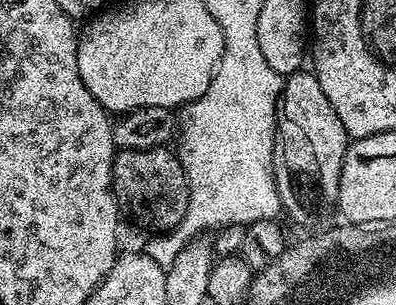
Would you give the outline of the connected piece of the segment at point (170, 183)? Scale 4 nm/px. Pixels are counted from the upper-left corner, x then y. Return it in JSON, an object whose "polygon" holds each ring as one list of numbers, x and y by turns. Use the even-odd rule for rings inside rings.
{"polygon":[[171,147,117,151,112,163,112,193,121,213,156,234,171,232,182,222,190,190,179,155]]}

